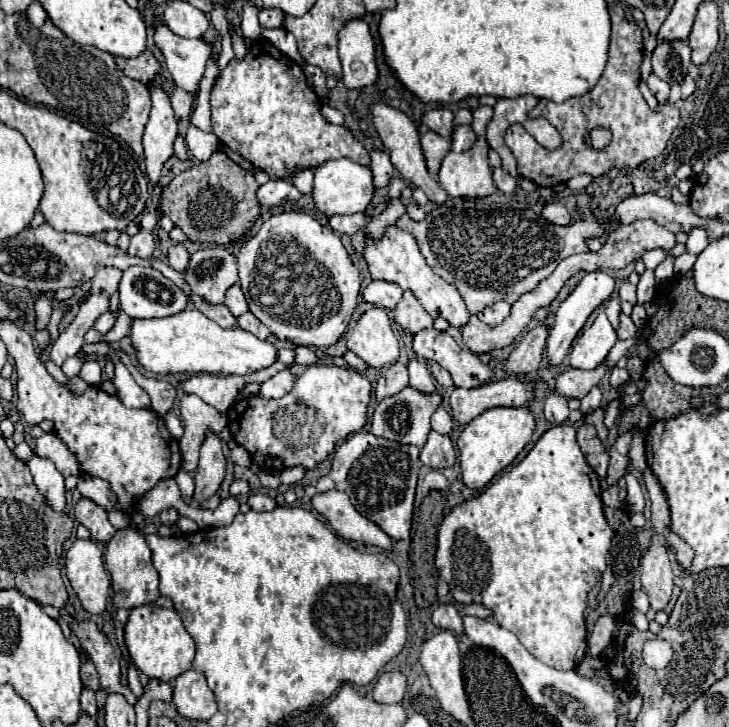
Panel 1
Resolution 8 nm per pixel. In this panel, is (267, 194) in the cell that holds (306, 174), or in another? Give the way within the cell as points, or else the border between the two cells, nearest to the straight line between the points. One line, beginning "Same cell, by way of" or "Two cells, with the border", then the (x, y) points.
Two cells, with the border (291, 181), (291, 183), (303, 195)

